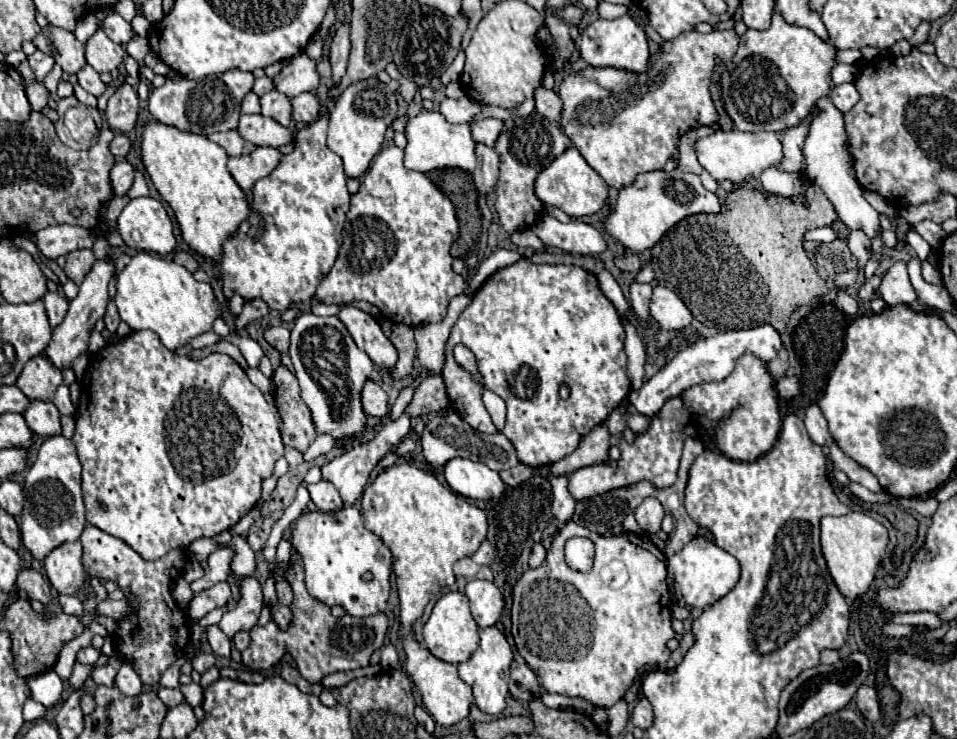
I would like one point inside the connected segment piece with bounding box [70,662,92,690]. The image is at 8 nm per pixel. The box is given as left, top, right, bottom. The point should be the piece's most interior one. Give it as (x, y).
(79, 674)

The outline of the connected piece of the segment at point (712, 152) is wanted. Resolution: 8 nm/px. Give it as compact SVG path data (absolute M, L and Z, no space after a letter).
M714 132L710 136L698 138L696 144L696 156L702 168L706 168L716 182L732 180L734 184L740 184L742 180L760 174L764 168L776 166L782 160L782 146L778 140L778 134L774 132Z

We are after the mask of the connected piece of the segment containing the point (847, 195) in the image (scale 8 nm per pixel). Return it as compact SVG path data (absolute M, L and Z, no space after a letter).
M820 98L816 102L818 116L812 118L810 122L810 134L804 144L804 156L806 156L806 174L810 182L826 192L830 202L834 204L838 218L850 228L850 230L860 230L864 232L870 240L874 240L880 234L880 218L878 212L864 200L862 188L856 180L854 168L852 168L852 156L844 148L846 142L846 130L844 130L844 116L840 110L834 108L830 98Z

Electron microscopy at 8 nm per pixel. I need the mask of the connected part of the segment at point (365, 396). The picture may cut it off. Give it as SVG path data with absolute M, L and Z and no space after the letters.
M366 380L364 384L364 392L360 394L360 400L364 404L364 412L366 416L376 416L376 418L384 418L388 414L386 408L386 392L372 380Z

